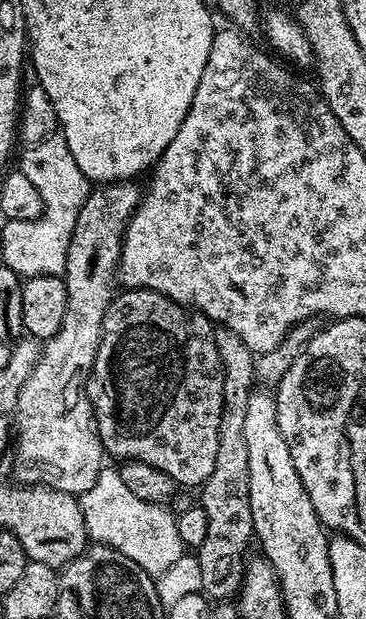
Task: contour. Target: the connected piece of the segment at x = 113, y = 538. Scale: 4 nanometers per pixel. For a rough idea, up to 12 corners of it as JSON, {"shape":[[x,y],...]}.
{"shape":[[98,473],[87,535],[155,578],[185,555],[177,517]]}

